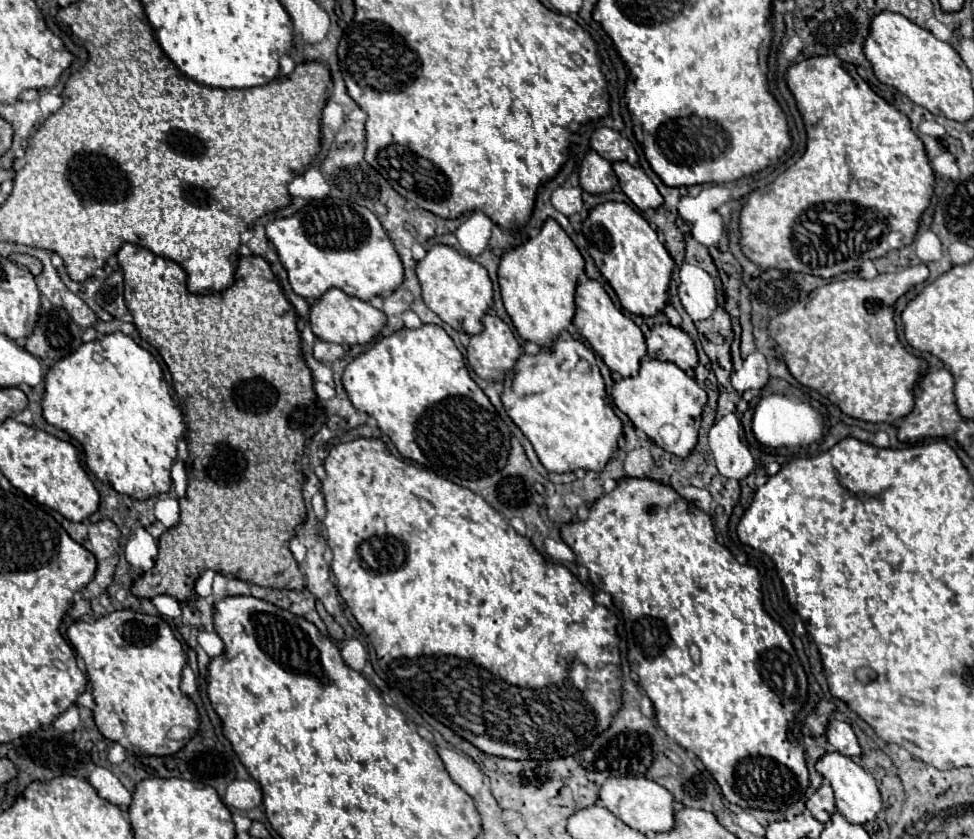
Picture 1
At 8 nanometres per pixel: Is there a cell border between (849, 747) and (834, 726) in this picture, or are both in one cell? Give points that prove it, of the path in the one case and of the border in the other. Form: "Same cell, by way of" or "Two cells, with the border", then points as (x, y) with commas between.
Same cell, by way of (851, 740), (841, 729)

